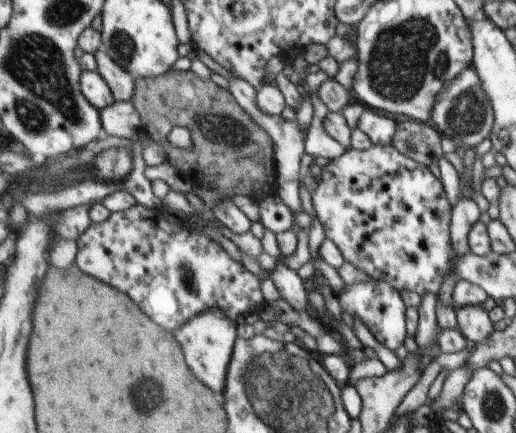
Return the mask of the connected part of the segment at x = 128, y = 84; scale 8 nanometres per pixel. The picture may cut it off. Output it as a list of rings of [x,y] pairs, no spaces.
[[[104,48],[96,50],[94,55],[97,61],[96,70],[111,86],[115,101],[130,100],[135,90],[135,79],[119,63],[110,59]]]

